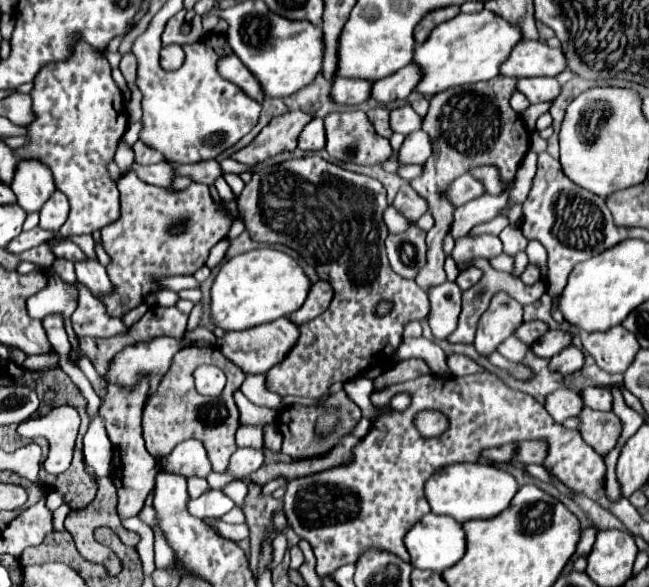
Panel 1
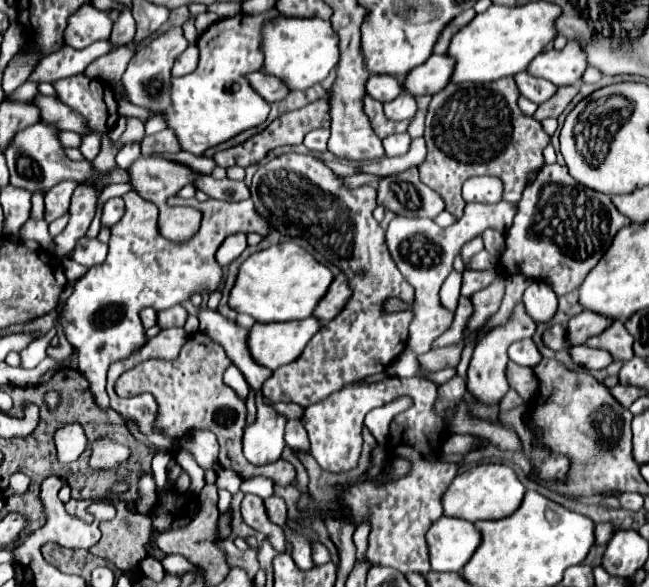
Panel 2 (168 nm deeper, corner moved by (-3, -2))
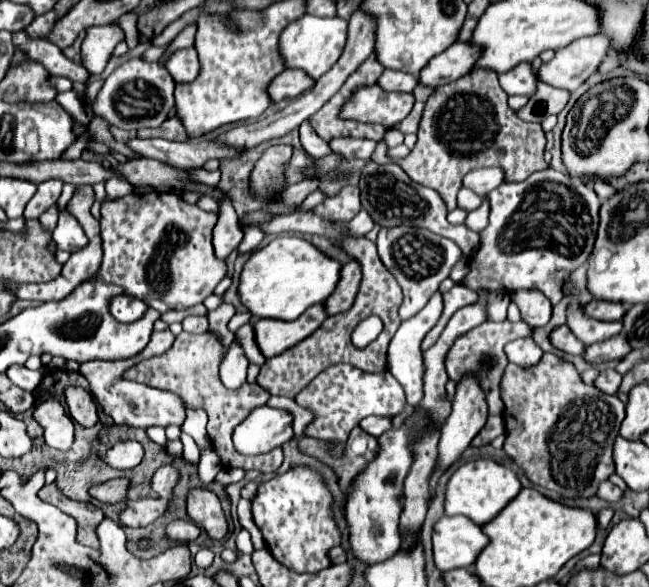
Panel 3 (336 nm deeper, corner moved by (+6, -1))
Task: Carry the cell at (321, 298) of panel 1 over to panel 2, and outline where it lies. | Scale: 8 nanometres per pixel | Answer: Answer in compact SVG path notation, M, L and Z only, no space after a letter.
M338 274L334 278L334 282L332 282L328 294L326 294L326 298L318 304L318 310L314 310L314 316L322 324L330 322L344 308L344 304L350 300L350 296L352 296L352 290L348 286L348 278L344 274Z

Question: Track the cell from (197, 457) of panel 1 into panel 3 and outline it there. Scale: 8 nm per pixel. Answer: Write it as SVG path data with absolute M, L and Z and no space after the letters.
M195 409L195 411L187 411L187 419L181 425L181 431L191 435L197 443L197 447L203 451L205 447L209 447L209 437L207 437L207 413L203 409Z

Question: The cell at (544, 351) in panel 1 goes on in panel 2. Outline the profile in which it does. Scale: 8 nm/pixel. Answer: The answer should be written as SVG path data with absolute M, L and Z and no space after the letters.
M582 310L578 316L574 316L568 324L568 334L570 334L570 344L584 344L586 338L600 334L606 330L606 326L612 324L612 318L606 318L602 314L596 314L592 310Z

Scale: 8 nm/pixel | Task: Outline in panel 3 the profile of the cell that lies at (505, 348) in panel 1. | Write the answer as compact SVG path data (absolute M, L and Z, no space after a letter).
M531 337L525 339L515 339L505 347L505 353L509 357L511 363L517 363L521 367L531 367L535 363L539 363L543 351L541 347L535 345L535 341Z

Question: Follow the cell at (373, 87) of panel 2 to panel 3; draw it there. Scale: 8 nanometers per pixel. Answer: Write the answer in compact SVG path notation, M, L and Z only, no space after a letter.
M385 69L377 83L379 83L381 89L385 89L385 91L407 91L407 93L411 93L413 87L417 85L417 77L413 77L413 75L409 75L409 73Z

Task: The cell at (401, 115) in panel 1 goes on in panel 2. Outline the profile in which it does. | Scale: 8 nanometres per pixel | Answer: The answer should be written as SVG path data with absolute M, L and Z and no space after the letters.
M402 94L402 96L398 96L396 100L392 100L392 102L386 102L384 104L384 114L386 114L386 118L390 118L390 120L406 120L406 118L412 118L414 114L416 114L416 100L414 100L414 96L412 94Z

